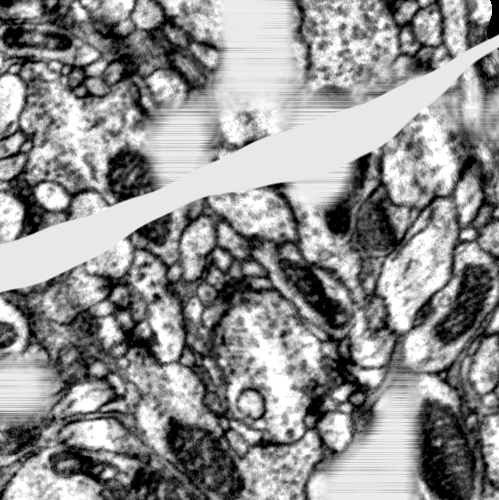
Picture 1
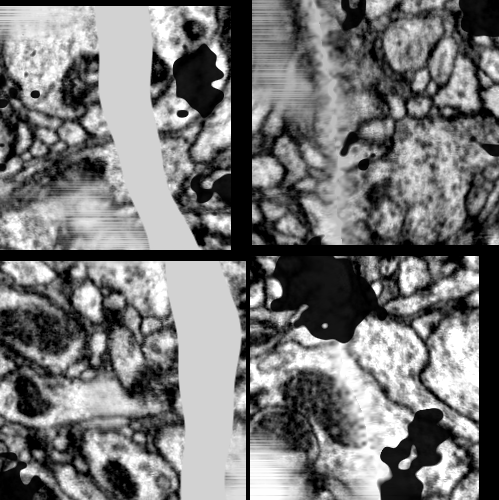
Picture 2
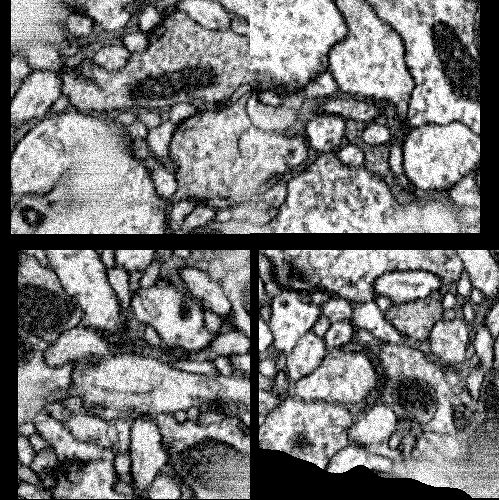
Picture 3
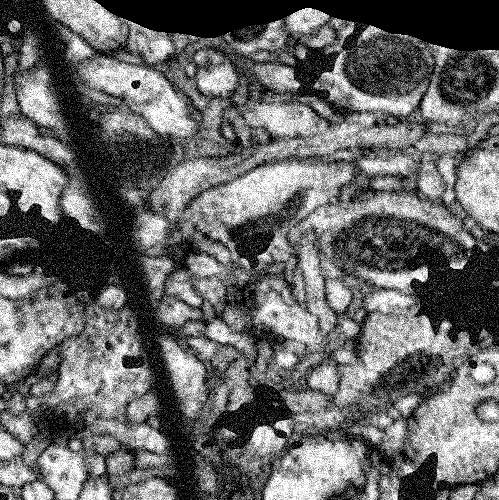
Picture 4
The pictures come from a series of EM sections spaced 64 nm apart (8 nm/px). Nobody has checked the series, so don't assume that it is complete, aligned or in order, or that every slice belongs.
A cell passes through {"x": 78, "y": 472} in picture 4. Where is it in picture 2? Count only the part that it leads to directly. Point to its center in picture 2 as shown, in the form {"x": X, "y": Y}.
{"x": 462, "y": 92}

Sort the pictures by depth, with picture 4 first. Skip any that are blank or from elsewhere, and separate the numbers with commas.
4, 3, 2, 1

